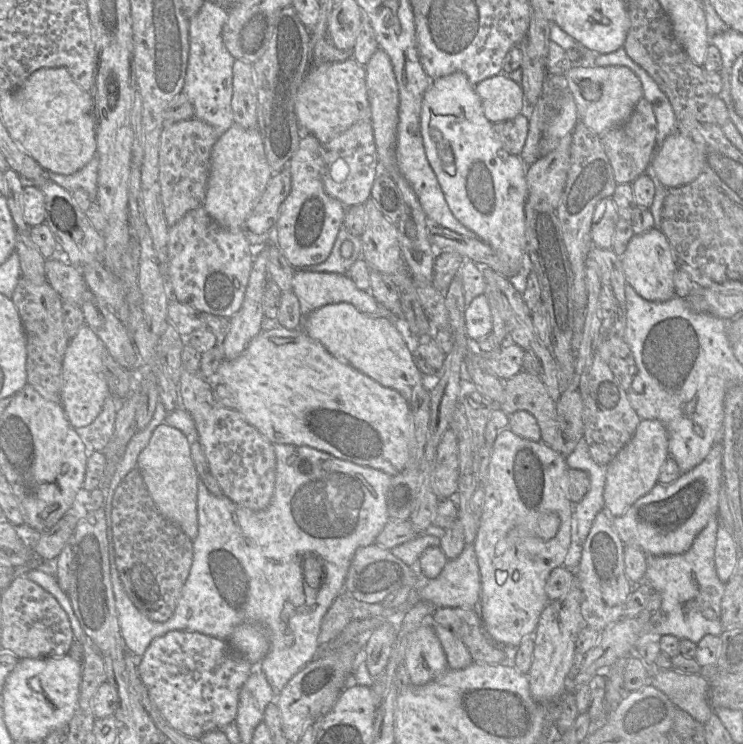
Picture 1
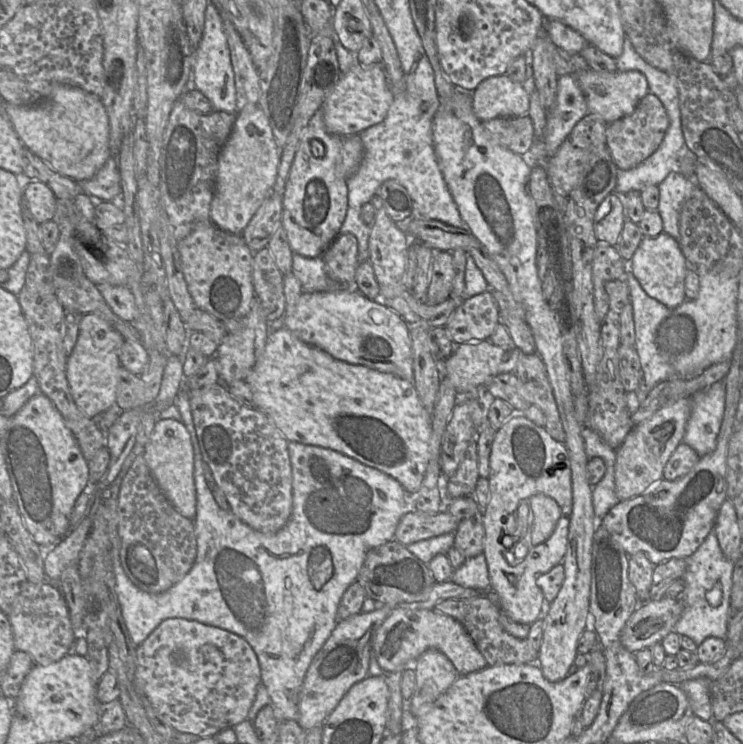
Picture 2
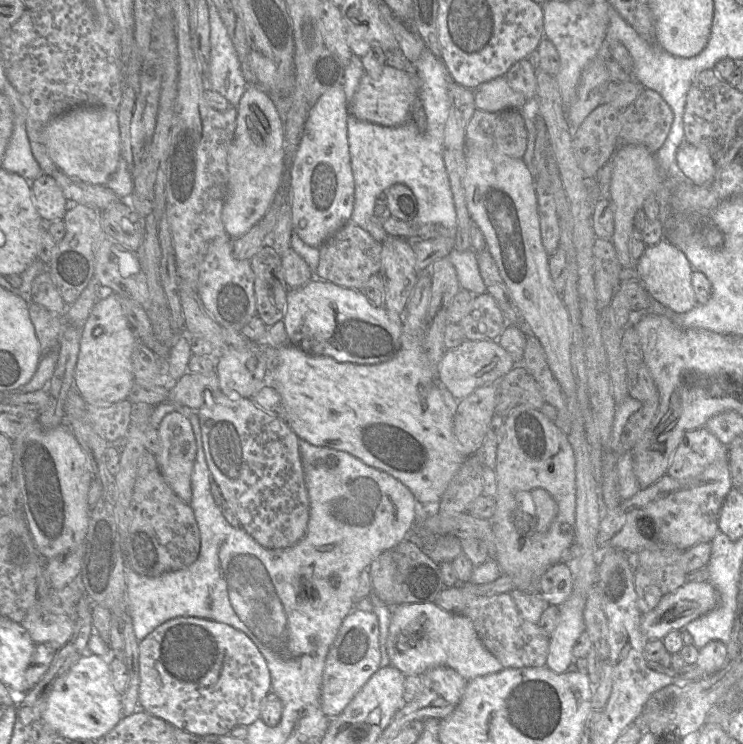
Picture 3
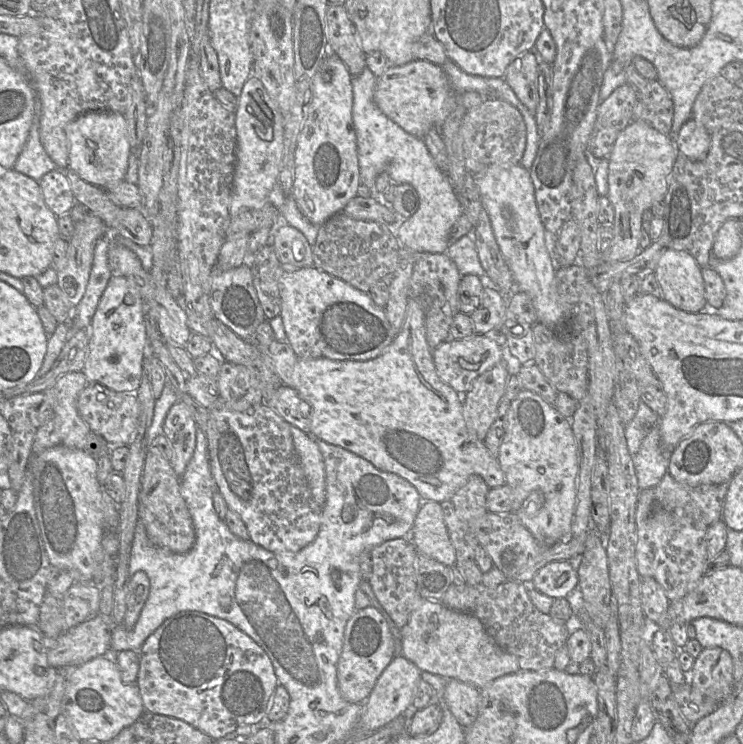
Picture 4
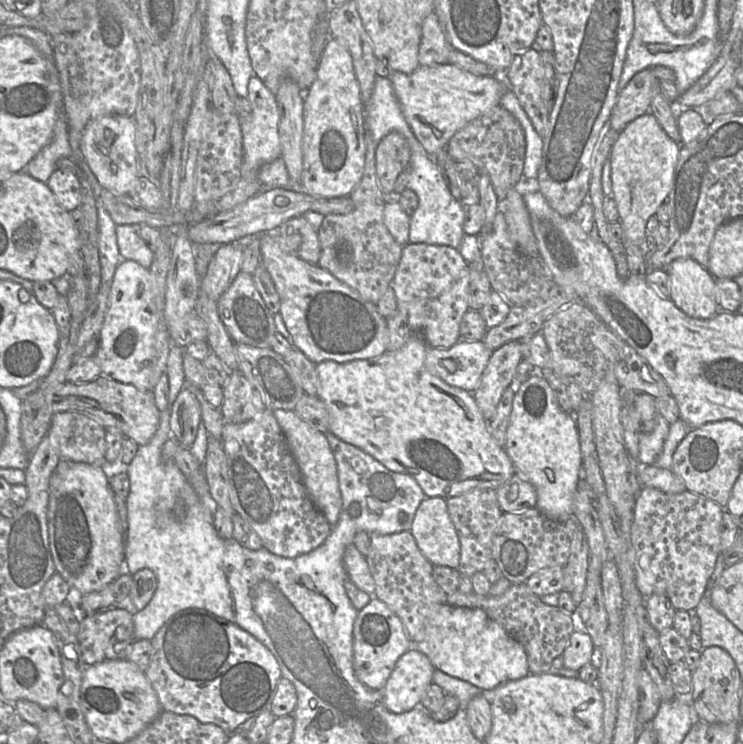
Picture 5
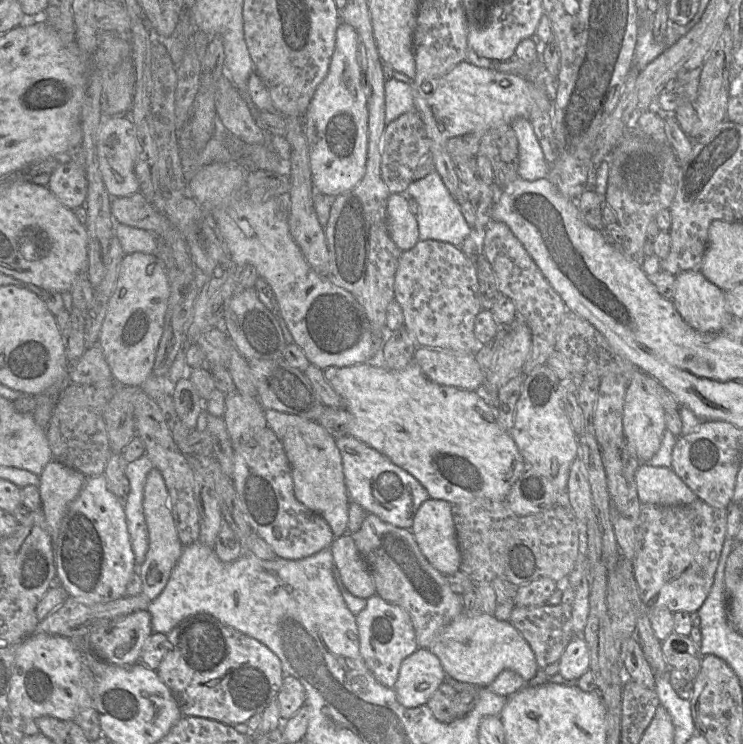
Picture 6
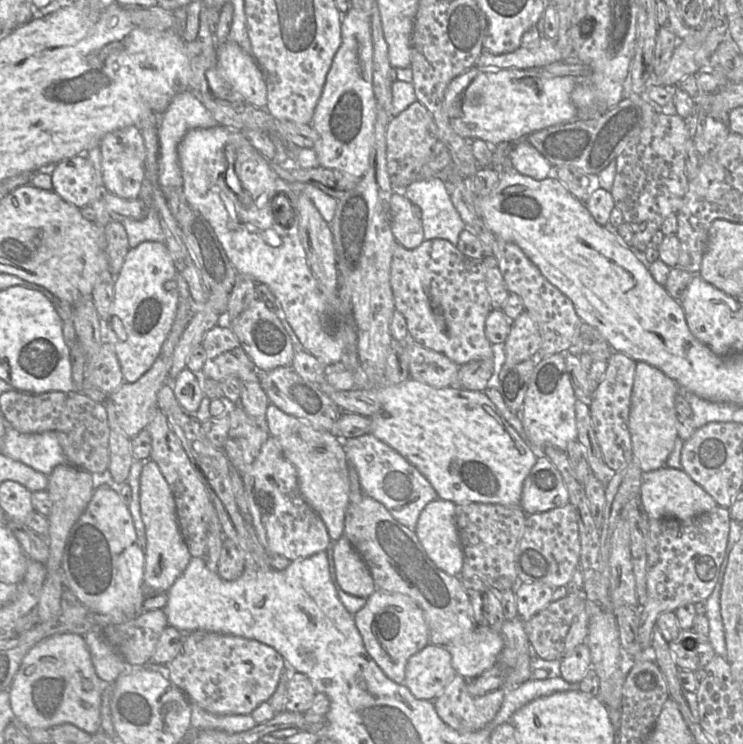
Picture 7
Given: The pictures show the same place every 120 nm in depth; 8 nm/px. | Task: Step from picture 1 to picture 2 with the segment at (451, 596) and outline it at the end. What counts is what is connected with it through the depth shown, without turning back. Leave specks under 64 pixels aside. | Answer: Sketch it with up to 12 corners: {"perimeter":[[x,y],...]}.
{"perimeter":[[483,553],[466,558],[449,581],[482,592],[491,591]]}

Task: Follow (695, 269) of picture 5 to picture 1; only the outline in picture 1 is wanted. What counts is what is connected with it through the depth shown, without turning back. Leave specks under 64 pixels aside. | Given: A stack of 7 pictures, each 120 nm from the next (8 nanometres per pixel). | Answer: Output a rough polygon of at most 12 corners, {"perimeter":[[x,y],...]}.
{"perimeter":[[659,228],[634,235],[620,257],[644,299],[675,296],[678,270]]}

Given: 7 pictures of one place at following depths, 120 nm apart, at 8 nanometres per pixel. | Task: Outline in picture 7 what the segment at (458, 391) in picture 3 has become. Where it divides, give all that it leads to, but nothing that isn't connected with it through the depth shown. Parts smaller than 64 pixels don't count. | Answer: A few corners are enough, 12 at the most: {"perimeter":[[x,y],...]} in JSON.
{"perimeter":[[405,339],[409,377],[435,388],[457,381],[460,366]]}

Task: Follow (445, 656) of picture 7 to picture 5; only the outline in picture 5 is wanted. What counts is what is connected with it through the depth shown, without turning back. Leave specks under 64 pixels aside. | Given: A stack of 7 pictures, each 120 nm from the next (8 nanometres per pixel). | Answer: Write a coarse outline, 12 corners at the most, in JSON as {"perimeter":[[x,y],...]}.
{"perimeter":[[408,650],[382,690],[385,708],[420,707],[433,683],[425,654]]}

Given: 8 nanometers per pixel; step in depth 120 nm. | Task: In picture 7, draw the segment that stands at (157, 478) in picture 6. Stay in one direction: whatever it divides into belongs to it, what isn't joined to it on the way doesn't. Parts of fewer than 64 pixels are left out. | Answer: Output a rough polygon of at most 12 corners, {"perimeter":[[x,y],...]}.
{"perimeter":[[151,459],[141,471],[144,582],[168,591],[192,556],[172,491]]}

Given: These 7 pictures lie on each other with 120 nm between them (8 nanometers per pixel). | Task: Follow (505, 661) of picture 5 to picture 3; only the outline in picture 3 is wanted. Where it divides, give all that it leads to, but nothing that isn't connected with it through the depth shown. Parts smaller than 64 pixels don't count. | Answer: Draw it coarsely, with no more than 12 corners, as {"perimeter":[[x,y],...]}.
{"perimeter":[[435,602],[392,609],[387,652],[405,676],[504,669],[468,617]]}

